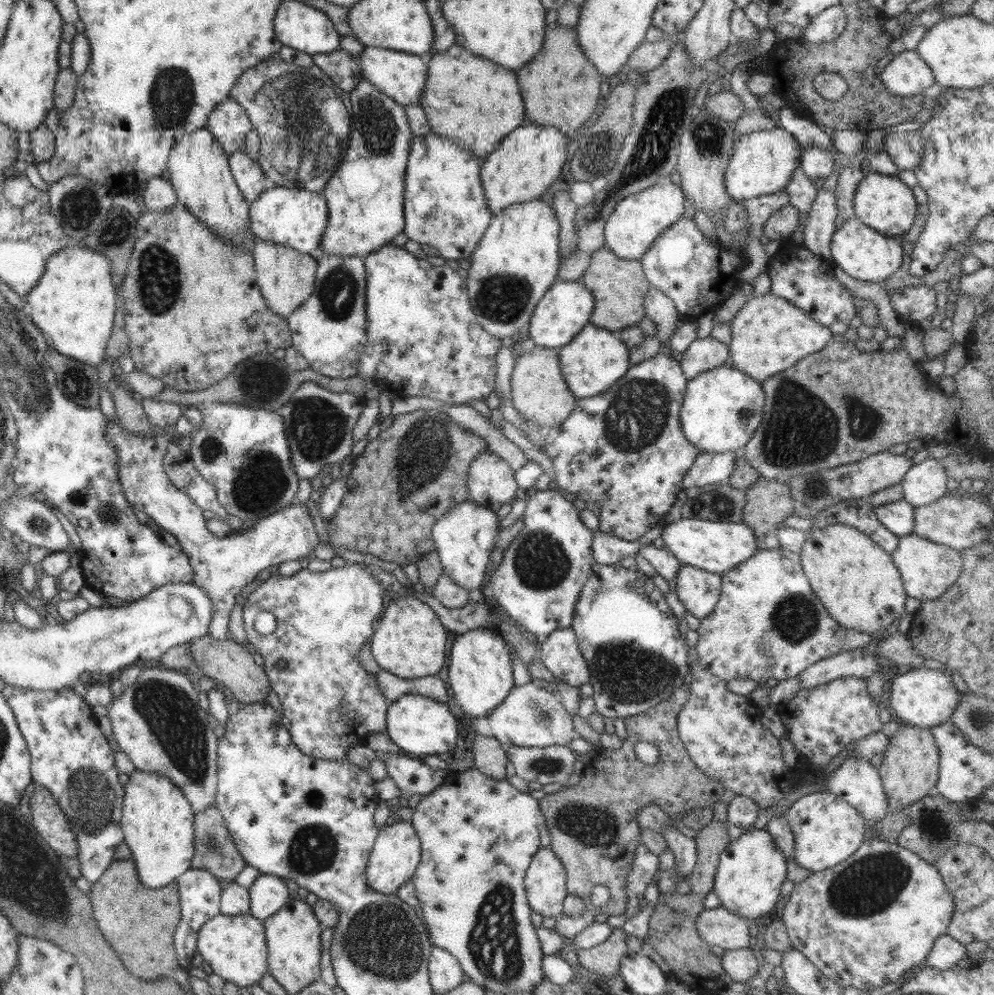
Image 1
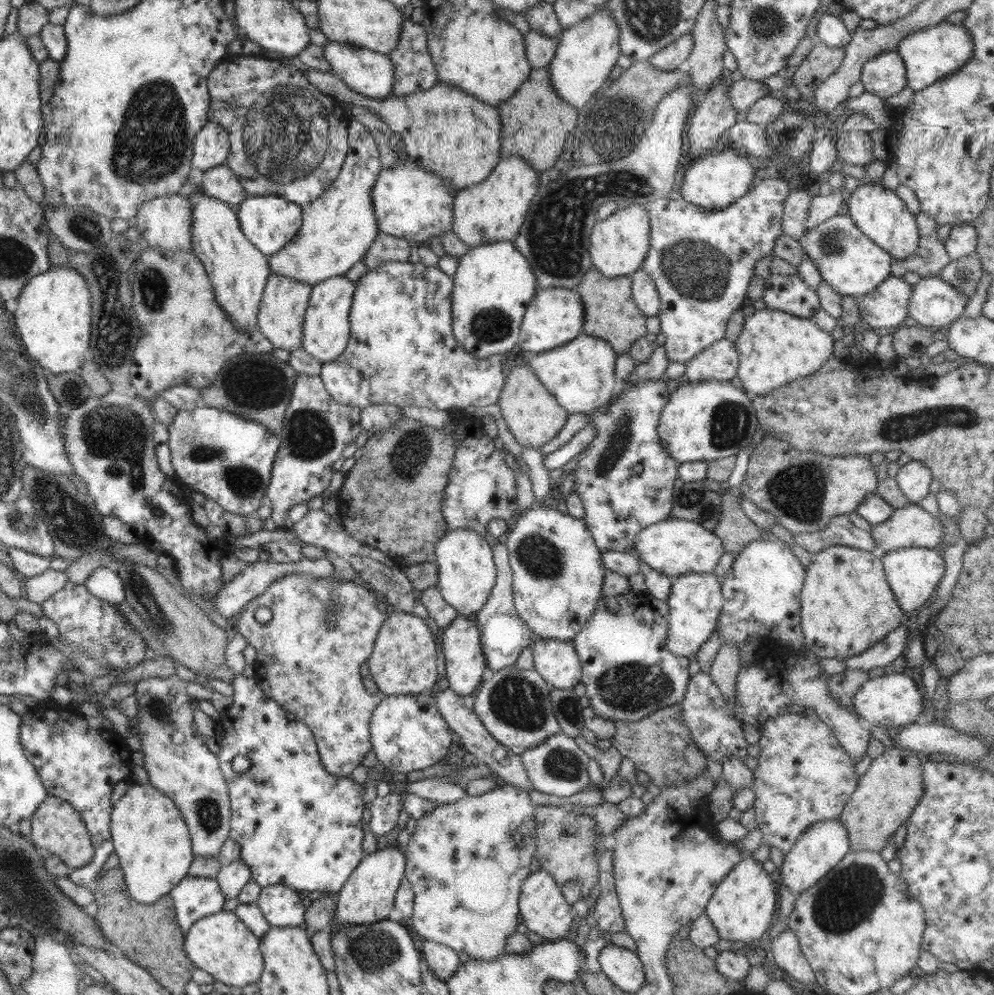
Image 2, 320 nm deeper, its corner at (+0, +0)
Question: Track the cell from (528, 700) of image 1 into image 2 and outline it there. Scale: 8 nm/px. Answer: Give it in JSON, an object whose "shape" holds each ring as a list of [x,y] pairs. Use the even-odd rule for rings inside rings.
{"shape":[[[508,666],[493,673],[494,676],[490,680],[480,685],[473,709],[486,730],[502,746],[519,755],[533,746],[542,744],[553,734],[561,732],[549,697],[550,686],[536,670]]]}

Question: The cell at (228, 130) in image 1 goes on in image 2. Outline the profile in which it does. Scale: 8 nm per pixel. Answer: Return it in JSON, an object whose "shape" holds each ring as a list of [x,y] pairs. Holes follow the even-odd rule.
{"shape":[[[212,121],[200,129],[193,142],[191,163],[198,170],[208,170],[224,165],[229,154],[229,134]]]}

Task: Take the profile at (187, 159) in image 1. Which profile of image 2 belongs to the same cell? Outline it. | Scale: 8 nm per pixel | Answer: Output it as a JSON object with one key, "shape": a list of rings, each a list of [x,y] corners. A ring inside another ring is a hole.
{"shape":[[[201,187],[189,198],[192,203],[192,251],[202,262],[212,283],[218,306],[242,331],[257,325],[259,304],[271,270],[269,257],[244,236],[237,213],[229,204],[210,198]]]}

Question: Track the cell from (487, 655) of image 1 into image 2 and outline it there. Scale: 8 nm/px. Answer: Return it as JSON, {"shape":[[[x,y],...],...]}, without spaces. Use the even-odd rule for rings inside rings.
{"shape":[[[459,615],[446,627],[442,628],[442,648],[446,659],[446,678],[448,686],[460,695],[472,695],[483,683],[484,671],[488,670],[485,654],[481,647],[481,638],[475,621]]]}

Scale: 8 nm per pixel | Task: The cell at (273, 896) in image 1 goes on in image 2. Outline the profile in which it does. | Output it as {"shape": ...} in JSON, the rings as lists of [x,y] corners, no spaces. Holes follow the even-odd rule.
{"shape":[[[268,885],[262,887],[256,904],[260,907],[264,918],[272,927],[300,926],[305,922],[305,907],[298,897],[299,891],[288,885]]]}

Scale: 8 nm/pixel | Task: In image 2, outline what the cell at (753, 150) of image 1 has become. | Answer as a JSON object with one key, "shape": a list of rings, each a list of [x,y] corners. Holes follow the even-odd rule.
{"shape":[[[716,150],[712,154],[706,152],[706,156],[694,159],[688,168],[679,188],[684,201],[702,208],[721,209],[733,204],[736,200],[744,198],[750,192],[750,187],[757,183],[760,176],[755,175],[754,169],[746,160],[746,157],[732,151]]]}

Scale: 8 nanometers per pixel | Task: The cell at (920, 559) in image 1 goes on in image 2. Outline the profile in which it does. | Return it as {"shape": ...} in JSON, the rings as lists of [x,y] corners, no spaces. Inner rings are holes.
{"shape":[[[903,547],[885,552],[880,555],[880,558],[890,589],[903,613],[915,611],[923,605],[938,589],[940,580],[946,572],[944,556],[942,553],[940,554],[938,548]]]}

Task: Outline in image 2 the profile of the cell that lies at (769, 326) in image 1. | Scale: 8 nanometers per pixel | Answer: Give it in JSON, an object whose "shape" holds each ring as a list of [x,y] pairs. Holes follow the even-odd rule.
{"shape":[[[765,308],[746,316],[743,327],[734,342],[740,354],[737,375],[742,389],[752,397],[765,396],[792,380],[816,372],[833,355],[835,341],[811,319]]]}

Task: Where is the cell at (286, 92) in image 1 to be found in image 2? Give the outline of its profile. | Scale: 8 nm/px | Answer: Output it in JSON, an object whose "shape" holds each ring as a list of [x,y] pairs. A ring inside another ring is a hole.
{"shape":[[[229,52],[228,56],[224,58],[224,61],[220,62],[220,64],[216,66],[216,69],[212,70],[212,73],[208,76],[208,93],[210,95],[208,119],[222,126],[224,130],[228,132],[230,148],[225,164],[228,165],[230,170],[237,176],[238,181],[249,196],[275,195],[276,197],[286,198],[290,202],[295,202],[296,204],[306,207],[330,187],[330,184],[332,184],[341,171],[340,164],[342,164],[342,162],[332,162],[332,160],[328,162],[328,160],[324,160],[324,154],[326,154],[328,142],[330,142],[330,140],[328,140],[330,124],[328,124],[328,120],[326,120],[326,116],[328,115],[326,115],[324,106],[312,96],[308,88],[300,88],[300,86],[292,84],[292,78],[294,78],[294,82],[296,82],[298,78],[304,80],[305,76],[300,76],[300,74],[300,70],[296,67],[292,65],[283,66],[279,60],[272,60],[261,55],[239,55]]]}

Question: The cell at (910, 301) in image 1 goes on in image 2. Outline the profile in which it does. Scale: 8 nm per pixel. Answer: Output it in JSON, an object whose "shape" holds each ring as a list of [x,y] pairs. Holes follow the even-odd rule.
{"shape":[[[891,274],[876,290],[860,297],[861,320],[875,330],[908,323],[911,286],[903,277]]]}

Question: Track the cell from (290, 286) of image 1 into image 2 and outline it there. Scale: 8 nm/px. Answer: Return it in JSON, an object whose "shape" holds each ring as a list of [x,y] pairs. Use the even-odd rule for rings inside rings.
{"shape":[[[272,272],[267,280],[263,297],[259,304],[257,325],[273,345],[273,350],[293,351],[301,346],[304,315],[308,308],[312,287],[295,278]]]}

